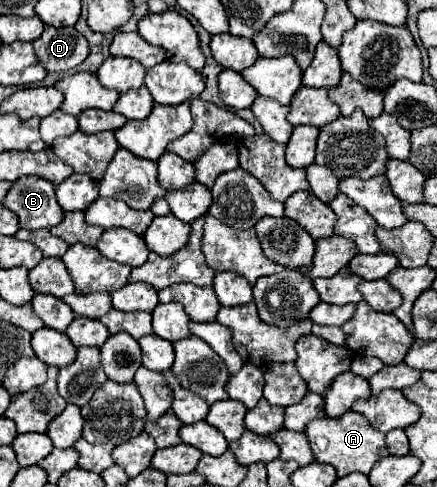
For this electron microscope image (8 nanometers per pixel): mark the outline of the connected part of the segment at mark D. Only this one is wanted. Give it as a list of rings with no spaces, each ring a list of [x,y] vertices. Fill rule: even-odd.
[[[44,26],[44,34],[34,40],[34,52],[48,72],[60,72],[84,62],[90,48],[86,38],[74,26]]]

